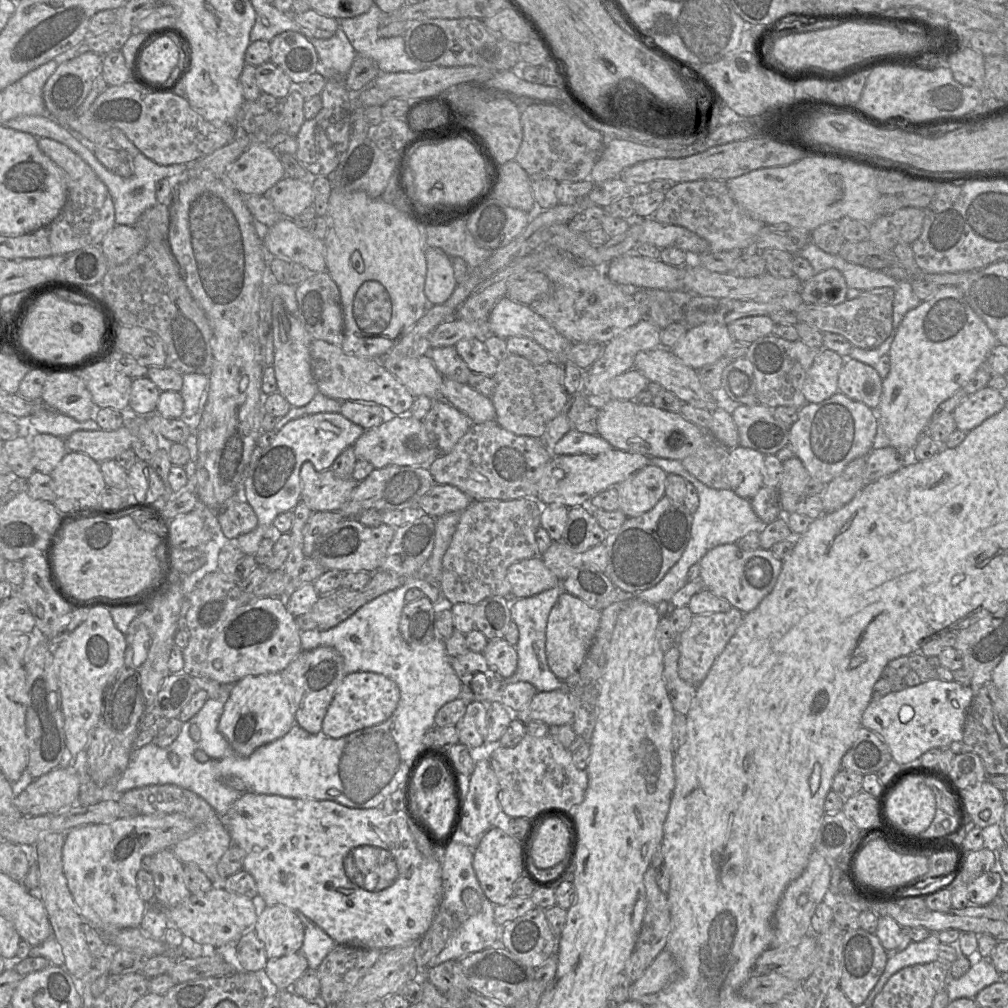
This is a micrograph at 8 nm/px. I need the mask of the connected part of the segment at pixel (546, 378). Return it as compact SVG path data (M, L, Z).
M509 354L505 360L498 362L492 378L496 388L491 397L496 412L495 422L516 435L541 438L549 422L560 413L569 398L559 383L557 363L549 362L544 365L536 365L524 357Z

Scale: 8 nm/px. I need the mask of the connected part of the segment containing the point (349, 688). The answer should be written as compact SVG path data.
M375 672L347 673L327 709L321 733L331 738L340 738L382 723L393 714L399 699L397 684L386 676Z

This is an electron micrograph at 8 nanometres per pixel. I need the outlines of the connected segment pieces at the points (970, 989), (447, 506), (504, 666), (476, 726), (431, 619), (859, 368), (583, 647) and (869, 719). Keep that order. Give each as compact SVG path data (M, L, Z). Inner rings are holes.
M982 959L972 964L962 977L948 979L946 991L950 1001L960 998L974 999L982 989L1000 981L1000 973L989 959Z
M435 484L419 502L418 508L423 514L438 518L452 512L463 512L472 500L457 487Z
M491 639L482 651L490 669L503 678L511 677L518 664L517 651L505 639Z
M479 699L467 705L464 715L455 724L459 743L473 748L483 745L487 731L487 710L488 704Z
M424 597L403 607L399 630L409 644L427 644L435 638L435 610L433 603Z
M847 358L839 373L838 391L854 401L876 409L882 395L882 383L883 379L873 367Z
M562 592L548 616L546 628L546 657L553 674L564 681L573 675L582 665L585 656L595 638L601 611L590 607L580 598Z
M931 679L871 700L862 715L861 724L883 739L894 761L905 765L919 759L930 749L948 748L952 742L962 740L966 715L973 698L974 691L970 686Z

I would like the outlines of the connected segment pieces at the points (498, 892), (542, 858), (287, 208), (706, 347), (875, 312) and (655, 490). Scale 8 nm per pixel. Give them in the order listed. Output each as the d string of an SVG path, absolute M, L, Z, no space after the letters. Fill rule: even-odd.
M491 827L478 839L472 865L485 896L494 905L505 904L513 896L514 883L522 876L519 841L501 827Z
M558 819L539 822L527 848L527 860L533 869L549 869L566 856L568 831Z
M284 177L272 186L265 194L279 213L286 218L293 219L314 200L310 181Z
M702 324L689 327L671 351L686 365L697 370L725 356L733 341L727 325Z
M882 287L862 292L858 297L836 306L802 304L794 313L799 322L806 323L821 332L838 334L854 347L875 349L891 334L893 329L894 290Z
M649 464L620 482L616 489L619 510L627 517L636 517L651 510L665 496L667 473Z

